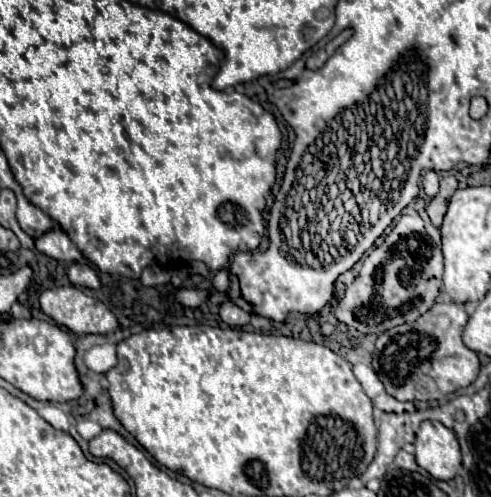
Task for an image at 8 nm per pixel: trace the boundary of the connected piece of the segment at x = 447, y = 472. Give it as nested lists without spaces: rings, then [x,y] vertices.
[[[422,421],[414,447],[416,463],[440,481],[450,481],[462,465],[460,443],[454,431],[440,421]]]

